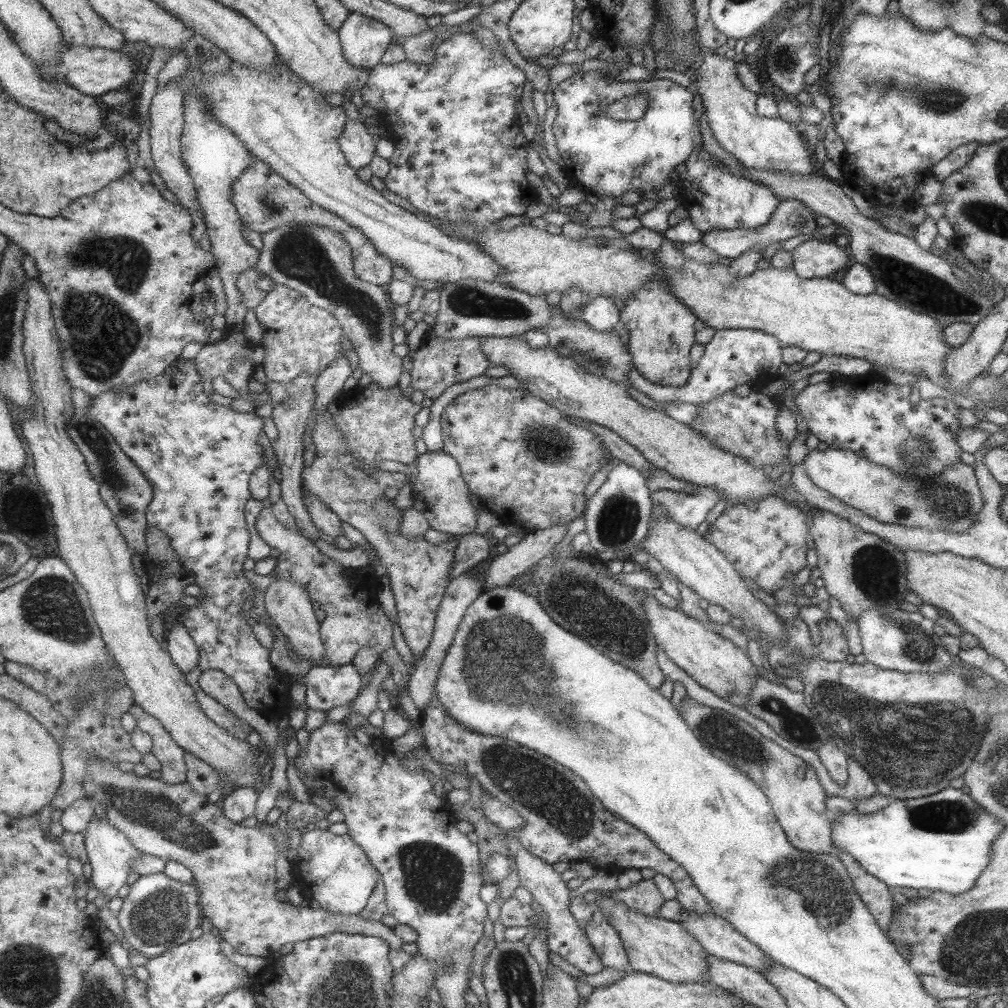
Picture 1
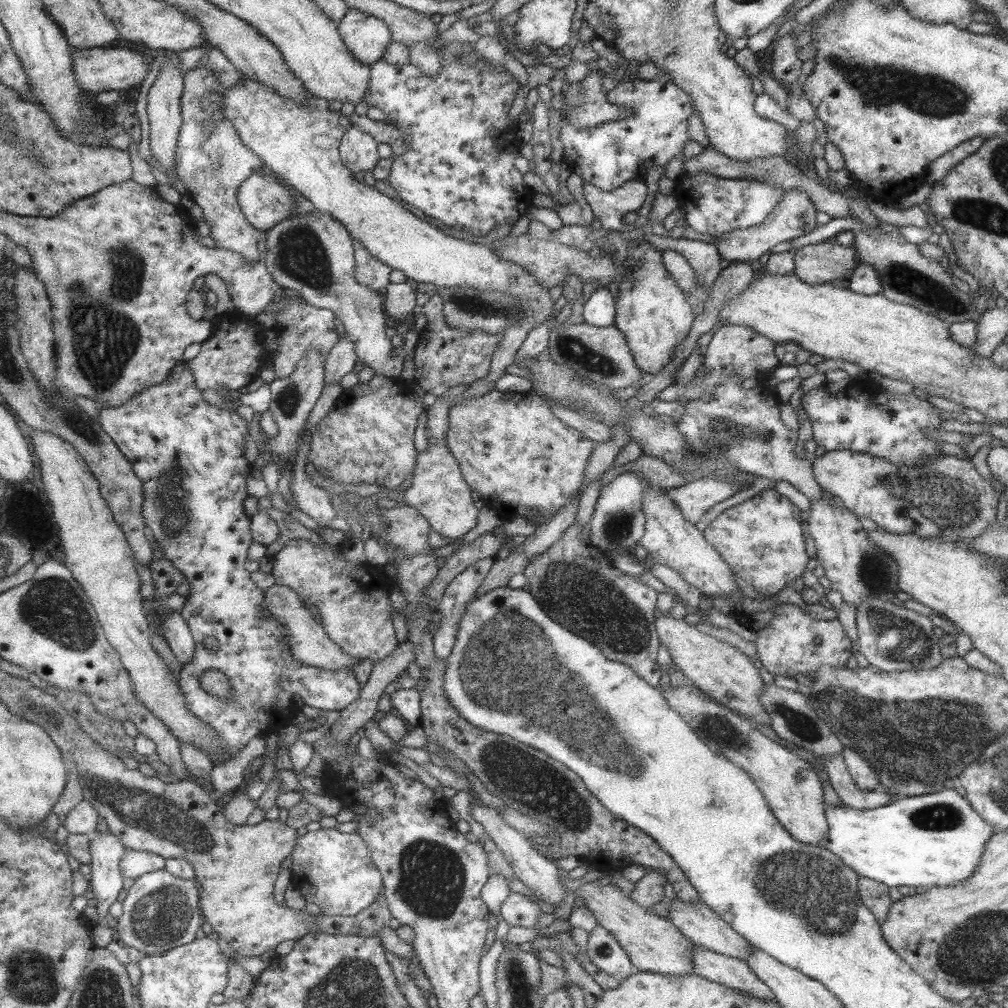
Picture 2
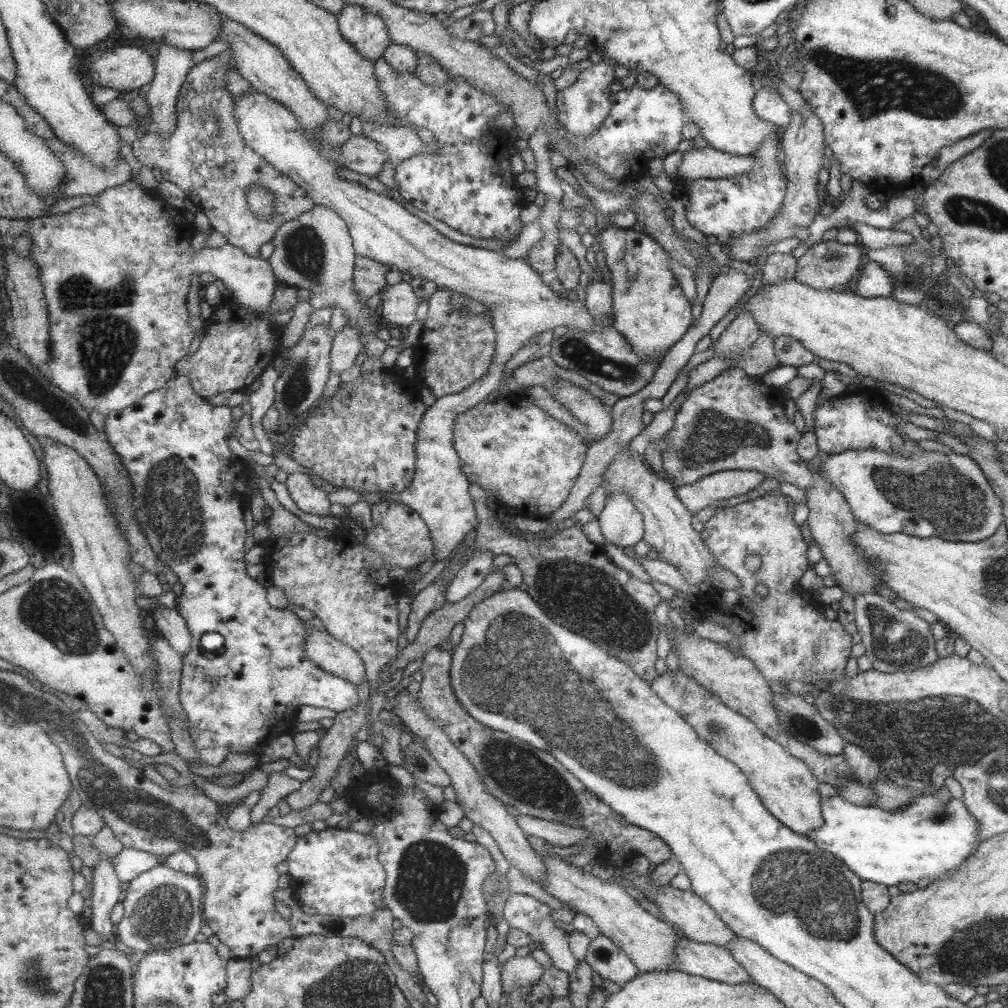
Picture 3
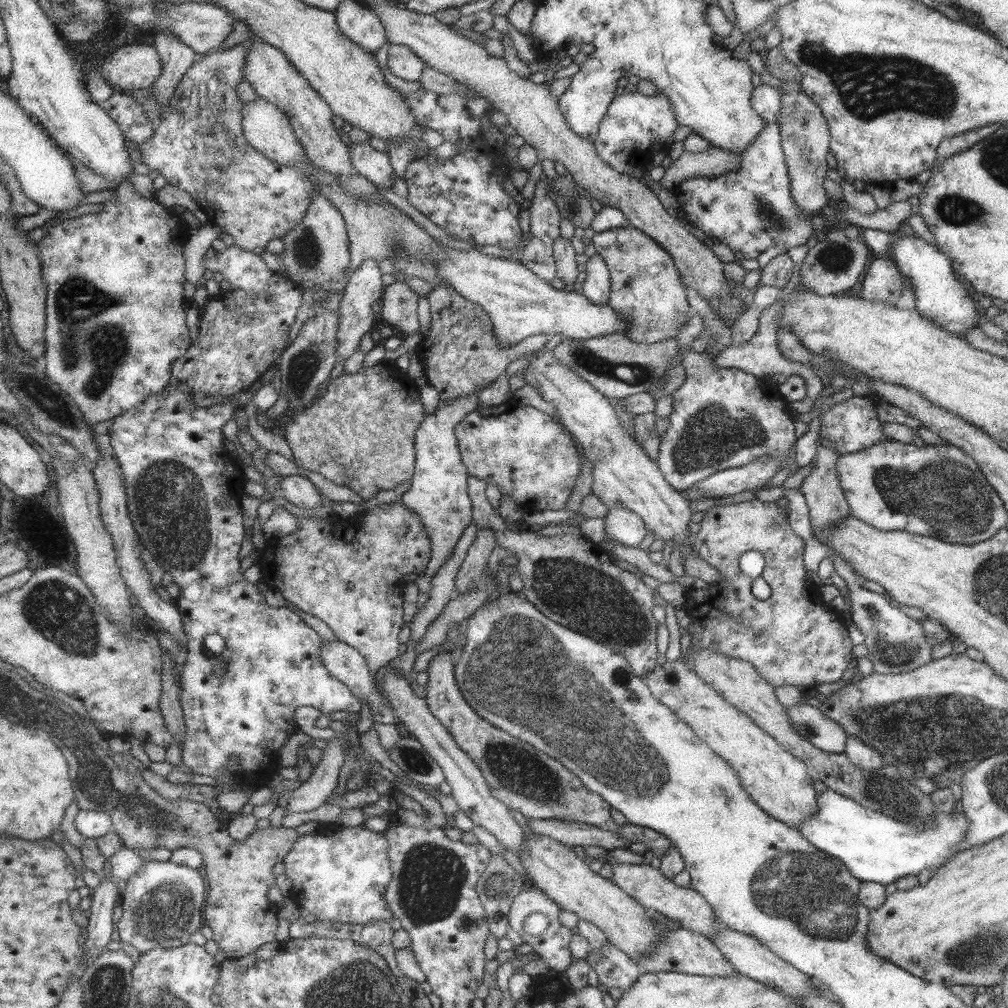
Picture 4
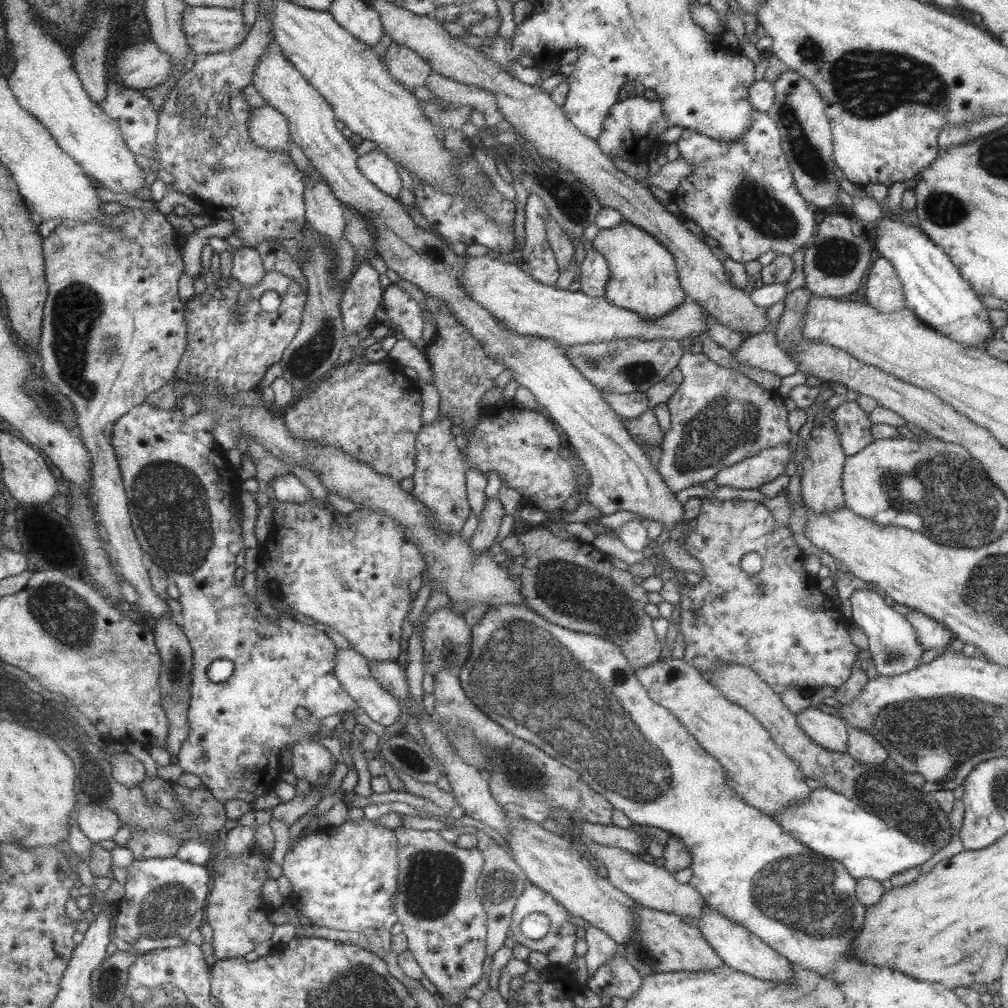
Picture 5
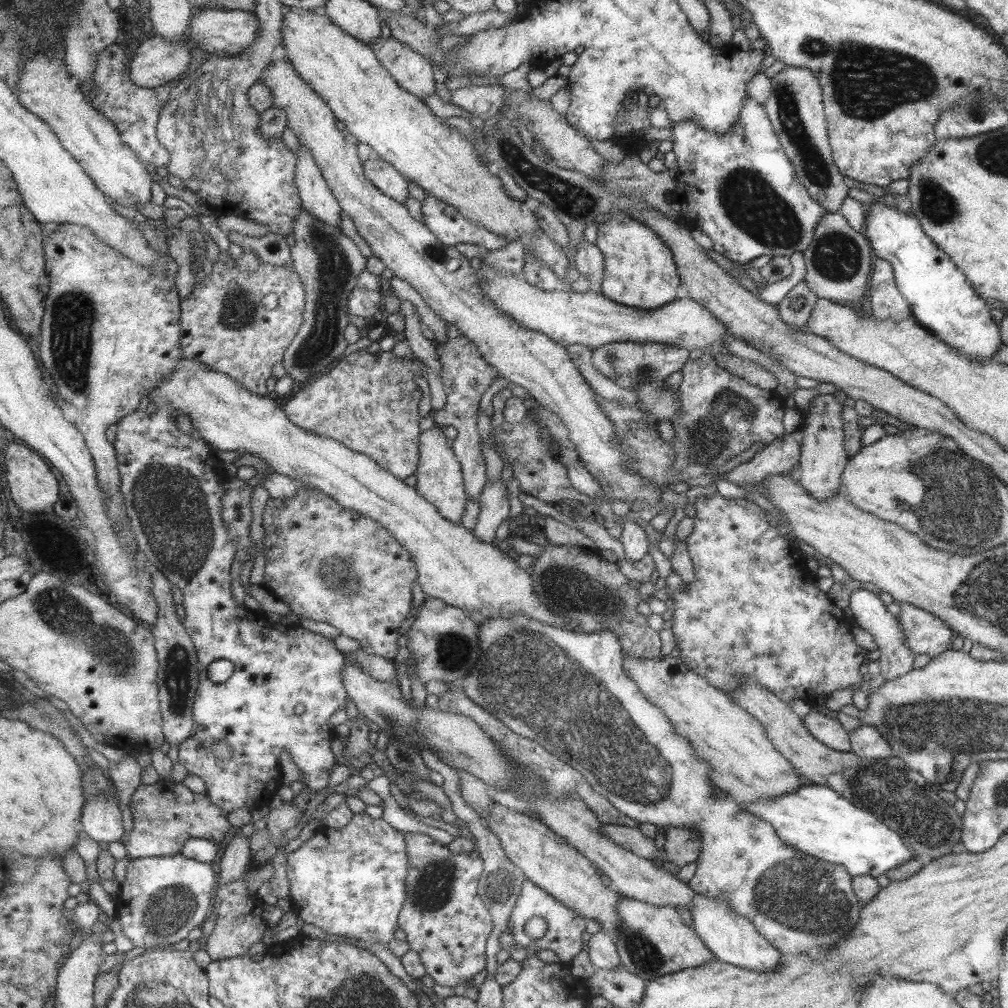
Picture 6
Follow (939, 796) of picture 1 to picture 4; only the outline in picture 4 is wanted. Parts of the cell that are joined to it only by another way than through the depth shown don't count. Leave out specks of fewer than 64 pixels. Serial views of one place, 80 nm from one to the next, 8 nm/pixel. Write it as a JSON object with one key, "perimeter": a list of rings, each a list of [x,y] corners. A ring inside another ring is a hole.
{"perimeter":[[[825,789],[817,793],[816,813],[805,817],[797,826],[797,832],[803,835],[807,842],[817,847],[829,856],[838,858],[847,867],[851,875],[856,876],[861,881],[874,882],[879,884],[889,884],[907,875],[916,875],[920,870],[934,868],[942,865],[948,859],[949,853],[957,849],[964,848],[964,832],[968,822],[962,813],[956,813],[953,807],[951,813],[936,812],[934,820],[924,824],[922,828],[914,828],[910,824],[897,822],[896,819],[889,818],[888,815],[881,814],[880,811],[869,810],[853,799],[845,795],[837,794],[836,791]]]}

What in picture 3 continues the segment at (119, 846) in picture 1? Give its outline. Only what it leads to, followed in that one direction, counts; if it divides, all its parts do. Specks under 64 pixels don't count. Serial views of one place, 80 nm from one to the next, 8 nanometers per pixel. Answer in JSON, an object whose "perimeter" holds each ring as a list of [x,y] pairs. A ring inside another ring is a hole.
{"perimeter":[[[102,857],[93,872],[93,881],[89,886],[92,893],[92,905],[90,906],[92,920],[89,926],[108,940],[116,936],[116,924],[113,924],[111,920],[113,908],[119,902],[123,902],[119,900],[123,892],[121,879],[116,873],[115,863],[112,860],[113,858]]]}

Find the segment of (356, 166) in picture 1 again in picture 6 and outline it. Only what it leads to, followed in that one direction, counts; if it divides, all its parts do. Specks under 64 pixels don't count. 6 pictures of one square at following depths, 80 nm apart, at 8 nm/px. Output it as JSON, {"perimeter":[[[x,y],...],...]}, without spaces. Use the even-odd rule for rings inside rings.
{"perimeter":[[[373,154],[363,162],[362,166],[365,178],[368,178],[369,182],[372,182],[388,198],[402,204],[409,197],[407,181],[404,176],[397,173],[395,167],[387,165],[387,162],[380,160]]]}

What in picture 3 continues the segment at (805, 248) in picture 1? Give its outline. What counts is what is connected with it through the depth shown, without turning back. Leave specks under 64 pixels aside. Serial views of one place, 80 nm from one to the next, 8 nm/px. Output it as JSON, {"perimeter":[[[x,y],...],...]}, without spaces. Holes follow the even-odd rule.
{"perimeter":[[[828,236],[796,260],[794,278],[814,290],[832,290],[847,284],[861,266],[859,243],[843,244]]]}

